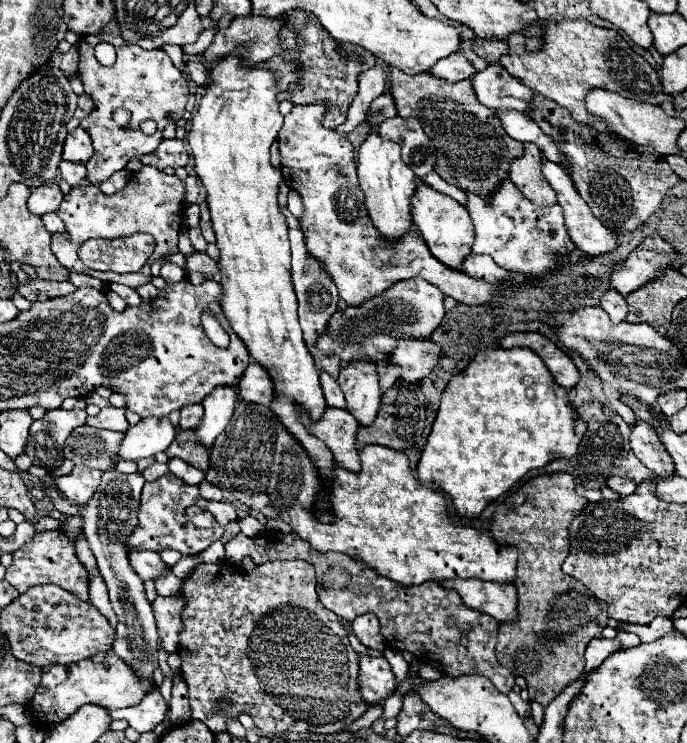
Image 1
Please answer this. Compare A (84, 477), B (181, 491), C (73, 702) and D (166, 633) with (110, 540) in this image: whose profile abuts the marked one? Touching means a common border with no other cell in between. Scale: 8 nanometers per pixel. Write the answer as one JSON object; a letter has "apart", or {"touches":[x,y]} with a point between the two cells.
{"A":{"touches":[71,499]},"B":{"touches":[137,516]},"C":{"touches":[129,667]},"D":{"touches":[154,619]}}

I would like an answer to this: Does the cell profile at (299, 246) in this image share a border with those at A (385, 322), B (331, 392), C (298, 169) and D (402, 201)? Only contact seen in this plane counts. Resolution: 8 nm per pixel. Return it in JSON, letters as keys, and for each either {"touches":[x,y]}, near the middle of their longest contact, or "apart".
{"A":{"touches":[320,333]},"B":{"touches":[328,373]},"C":{"touches":[318,258]},"D":"apart"}

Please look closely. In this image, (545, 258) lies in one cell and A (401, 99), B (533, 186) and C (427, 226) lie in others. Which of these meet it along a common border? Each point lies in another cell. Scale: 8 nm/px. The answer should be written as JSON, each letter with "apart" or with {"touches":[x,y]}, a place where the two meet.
{"A":{"touches":[491,191]},"B":{"touches":[526,196]},"C":{"touches":[473,227]}}

